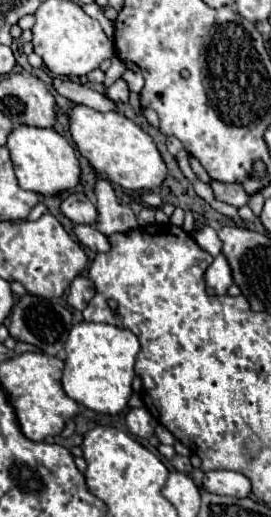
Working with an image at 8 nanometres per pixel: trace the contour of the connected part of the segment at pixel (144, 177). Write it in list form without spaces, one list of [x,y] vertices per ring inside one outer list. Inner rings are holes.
[[[75,105],[71,109],[71,135],[77,143],[81,155],[89,159],[89,163],[105,175],[111,183],[121,185],[123,189],[157,189],[161,187],[167,169],[165,163],[151,139],[137,123],[127,119],[117,111],[99,113],[85,105]]]

